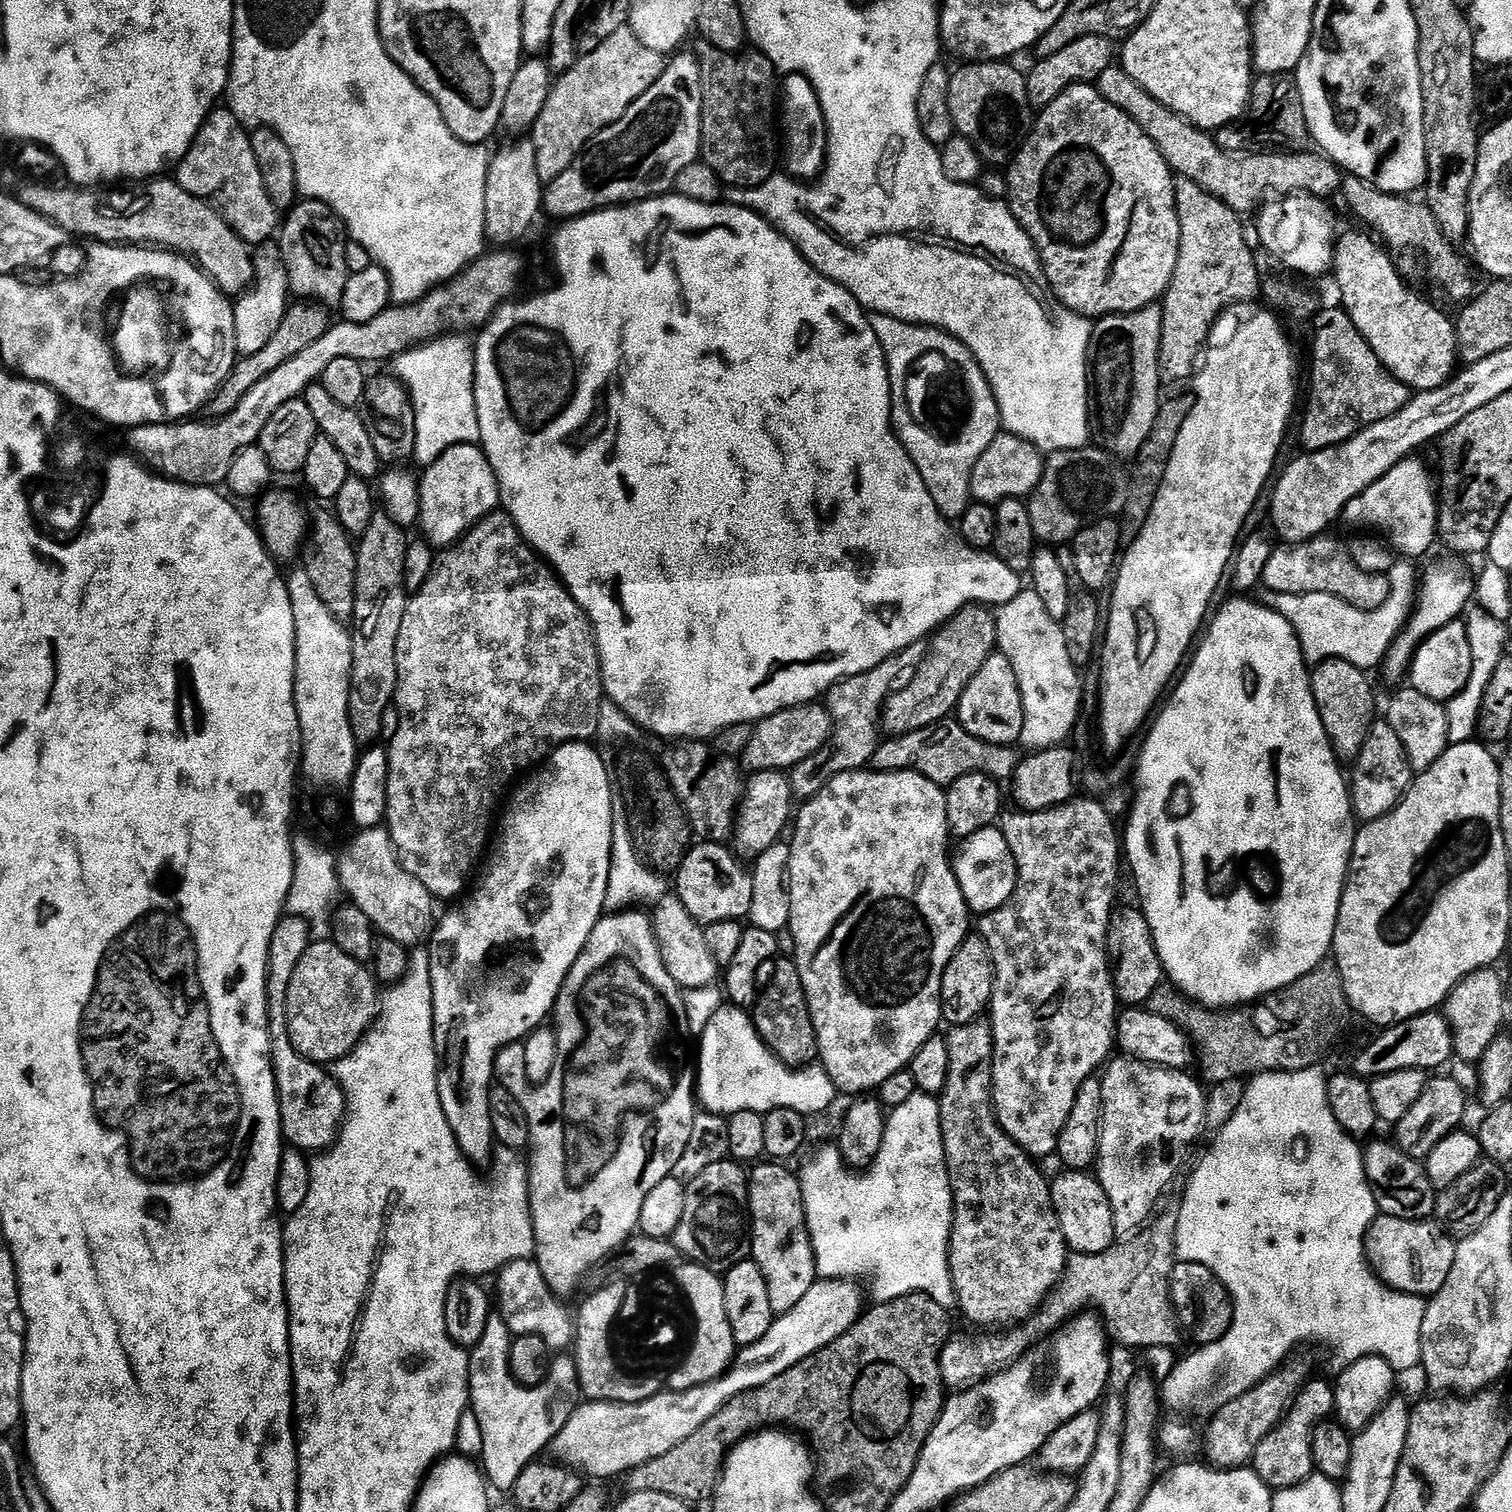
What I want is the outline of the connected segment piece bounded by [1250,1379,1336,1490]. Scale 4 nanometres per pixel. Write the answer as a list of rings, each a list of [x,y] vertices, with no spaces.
[[[1313,1379],[1305,1383],[1295,1400],[1284,1414],[1284,1419],[1272,1429],[1272,1433],[1258,1446],[1250,1464],[1261,1476],[1262,1482],[1272,1490],[1295,1488],[1314,1472],[1313,1431],[1320,1421],[1327,1421],[1336,1407],[1336,1393],[1333,1385],[1324,1380]]]

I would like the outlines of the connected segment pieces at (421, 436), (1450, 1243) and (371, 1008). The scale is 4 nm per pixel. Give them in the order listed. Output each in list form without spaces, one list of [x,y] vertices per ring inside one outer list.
[[[449,334],[417,346],[395,357],[395,375],[407,388],[416,419],[414,460],[420,466],[435,462],[444,451],[459,444],[480,444],[480,427],[476,413],[476,350],[463,344],[461,337]]]
[[[1383,1214],[1377,1215],[1364,1237],[1368,1263],[1378,1270],[1381,1281],[1395,1292],[1425,1298],[1433,1297],[1442,1286],[1446,1286],[1446,1278],[1450,1278],[1454,1266],[1456,1246],[1457,1241],[1431,1219],[1403,1220]]]
[[[324,938],[317,944],[316,941],[309,943],[306,954],[302,954],[294,966],[294,978],[290,978],[290,990],[284,1003],[284,1010],[288,1014],[288,1037],[295,1046],[296,1053],[321,1066],[335,1065],[337,1060],[348,1055],[378,1015],[376,988],[378,989],[378,984],[373,973],[361,961],[355,960],[337,944],[333,944],[331,939]]]

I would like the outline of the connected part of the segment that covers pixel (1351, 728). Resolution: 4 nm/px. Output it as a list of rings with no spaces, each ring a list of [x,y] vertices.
[[[1324,660],[1311,669],[1310,675],[1318,714],[1333,748],[1340,754],[1359,753],[1377,715],[1376,696],[1372,693],[1371,682],[1368,681],[1369,673],[1345,660]]]

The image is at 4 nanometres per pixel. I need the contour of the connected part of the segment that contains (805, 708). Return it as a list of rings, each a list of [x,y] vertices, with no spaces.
[[[813,702],[800,704],[797,708],[787,708],[778,714],[767,716],[764,720],[759,721],[752,730],[752,737],[749,738],[748,745],[744,748],[744,764],[748,767],[747,771],[749,773],[778,772],[795,768],[806,758],[810,758],[815,752],[819,752],[821,748],[825,747],[832,735],[832,718],[823,703]]]

